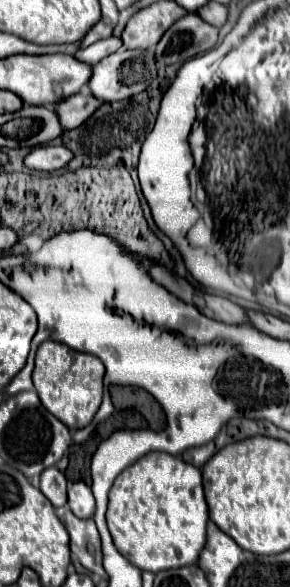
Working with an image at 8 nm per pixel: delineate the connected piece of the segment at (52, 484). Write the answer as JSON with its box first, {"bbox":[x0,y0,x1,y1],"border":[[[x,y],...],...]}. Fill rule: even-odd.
{"bbox":[40,467,66,507],"border":[[[50,467],[50,469],[42,471],[40,491],[42,491],[42,495],[46,495],[46,499],[54,507],[66,505],[66,477],[56,467]]]}

